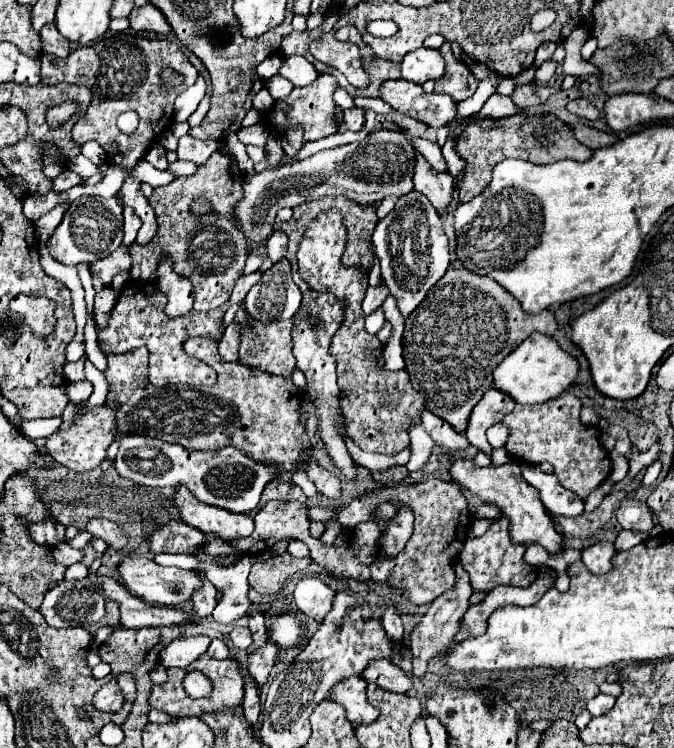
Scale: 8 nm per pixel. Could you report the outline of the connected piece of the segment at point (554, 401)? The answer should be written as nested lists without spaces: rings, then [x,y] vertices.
[[[565,392],[537,406],[517,404],[513,412],[503,418],[503,424],[511,430],[507,440],[511,458],[529,464],[549,462],[555,468],[555,476],[559,478],[561,486],[585,500],[601,482],[607,480],[611,460],[599,442],[599,430],[595,426],[583,426],[579,422],[579,412],[581,400],[573,392]]]

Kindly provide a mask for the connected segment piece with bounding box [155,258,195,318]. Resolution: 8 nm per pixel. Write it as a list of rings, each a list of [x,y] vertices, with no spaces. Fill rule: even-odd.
[[[167,258],[161,260],[159,280],[155,282],[155,286],[167,296],[167,306],[165,306],[167,316],[173,316],[173,318],[185,316],[193,308],[193,300],[195,300],[193,284],[173,272],[171,260]]]

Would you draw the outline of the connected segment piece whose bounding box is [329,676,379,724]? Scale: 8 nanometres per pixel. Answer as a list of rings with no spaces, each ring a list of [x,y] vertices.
[[[349,676],[335,684],[329,692],[329,698],[345,708],[351,724],[371,724],[379,716],[379,712],[367,702],[365,686],[367,682],[361,676]]]

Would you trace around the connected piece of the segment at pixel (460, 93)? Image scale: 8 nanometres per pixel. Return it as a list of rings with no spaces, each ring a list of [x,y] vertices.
[[[447,42],[441,46],[441,54],[447,62],[447,72],[435,82],[434,92],[450,95],[456,102],[472,96],[473,92],[468,86],[477,86],[477,80],[473,78],[473,74],[465,68],[465,64],[459,64],[455,60],[453,50]]]

